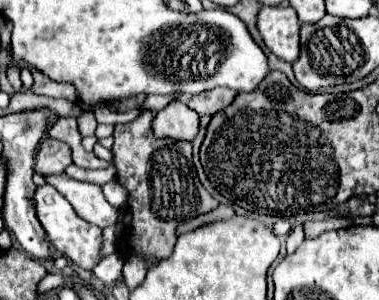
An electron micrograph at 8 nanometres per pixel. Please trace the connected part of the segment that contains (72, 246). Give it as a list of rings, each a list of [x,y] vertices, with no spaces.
[[[50,184],[38,186],[34,192],[34,206],[36,206],[36,216],[50,240],[50,244],[62,252],[62,256],[66,256],[68,260],[72,260],[76,266],[84,268],[84,270],[92,270],[100,258],[102,258],[102,228],[88,224],[86,220],[78,218],[78,214],[74,212],[74,208],[70,206],[70,202],[60,196],[60,192],[56,188],[52,188]]]

